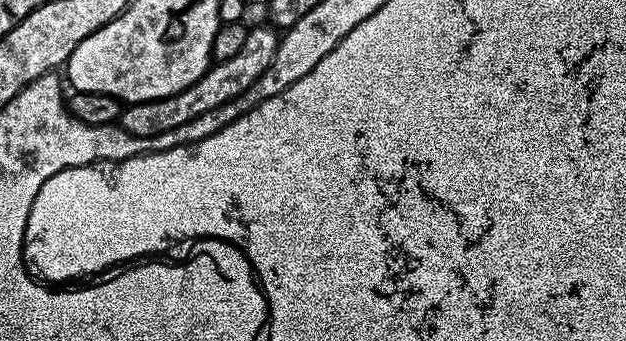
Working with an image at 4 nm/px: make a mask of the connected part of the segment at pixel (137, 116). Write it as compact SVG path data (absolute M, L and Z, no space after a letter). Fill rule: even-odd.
M275 26L252 27L246 37L246 45L235 57L221 63L213 62L194 85L182 89L182 93L174 93L170 97L162 97L145 103L129 103L121 110L118 126L126 129L126 133L134 133L134 137L150 137L155 139L162 133L178 129L178 125L186 125L186 121L194 121L194 117L202 117L202 113L210 113L210 109L218 109L218 105L226 105L226 101L234 101L254 81L258 81L270 69L274 57L278 53L278 45L282 38Z

